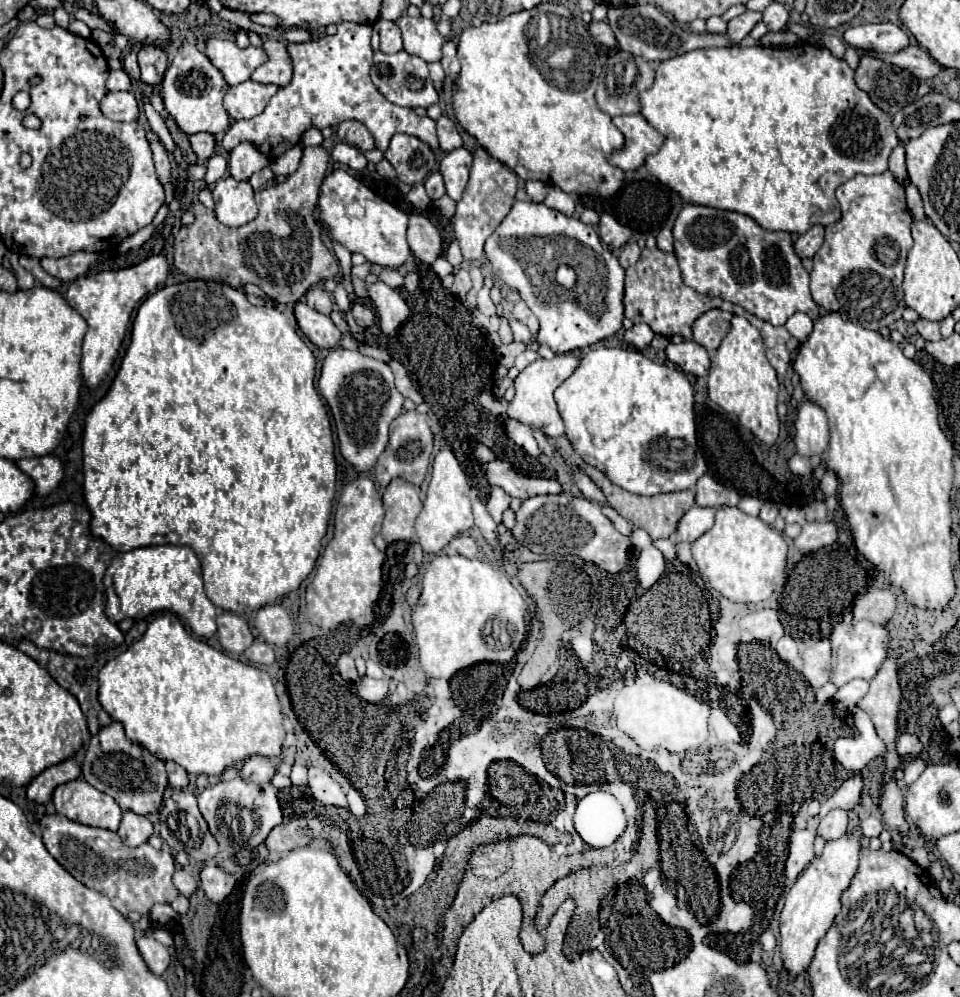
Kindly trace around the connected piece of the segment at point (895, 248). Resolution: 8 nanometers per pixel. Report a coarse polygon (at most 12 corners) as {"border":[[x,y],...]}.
{"border":[[892,171],[836,189],[812,299],[864,329],[906,307],[912,217]]}

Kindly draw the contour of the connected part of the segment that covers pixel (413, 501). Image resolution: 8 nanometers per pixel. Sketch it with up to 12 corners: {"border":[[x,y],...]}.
{"border":[[392,479],[382,495],[384,541],[416,543],[416,487]]}

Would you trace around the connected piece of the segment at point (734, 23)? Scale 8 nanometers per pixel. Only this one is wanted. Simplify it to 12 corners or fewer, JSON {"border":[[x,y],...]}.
{"border":[[746,11],[728,21],[728,37],[740,43],[762,13]]}

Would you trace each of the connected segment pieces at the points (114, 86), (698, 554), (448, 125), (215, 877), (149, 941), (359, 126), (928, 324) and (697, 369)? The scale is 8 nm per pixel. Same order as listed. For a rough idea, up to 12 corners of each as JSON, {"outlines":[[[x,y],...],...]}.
{"outlines":[[[110,71],[108,91],[128,91],[132,81],[124,71]],[[720,507],[692,543],[698,569],[732,603],[786,581],[782,531]],[[444,115],[436,121],[442,151],[462,145],[456,123]],[[218,865],[200,871],[200,885],[212,903],[222,903],[236,879]],[[154,937],[138,939],[140,955],[154,975],[172,963],[170,949]],[[360,121],[340,123],[340,141],[360,151],[374,149],[374,137]],[[918,319],[916,329],[926,341],[940,341],[940,323]],[[696,341],[670,343],[668,361],[684,373],[708,373],[710,355]]]}

